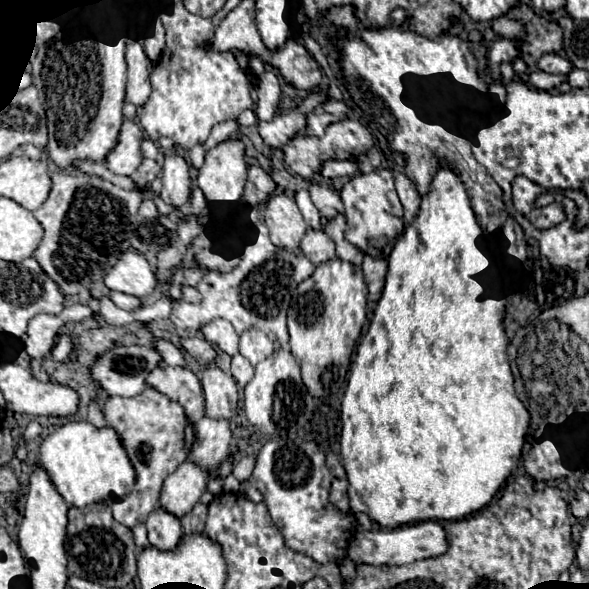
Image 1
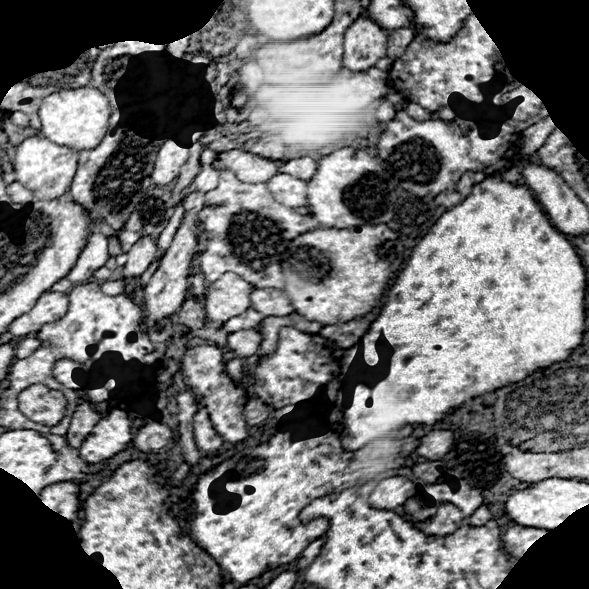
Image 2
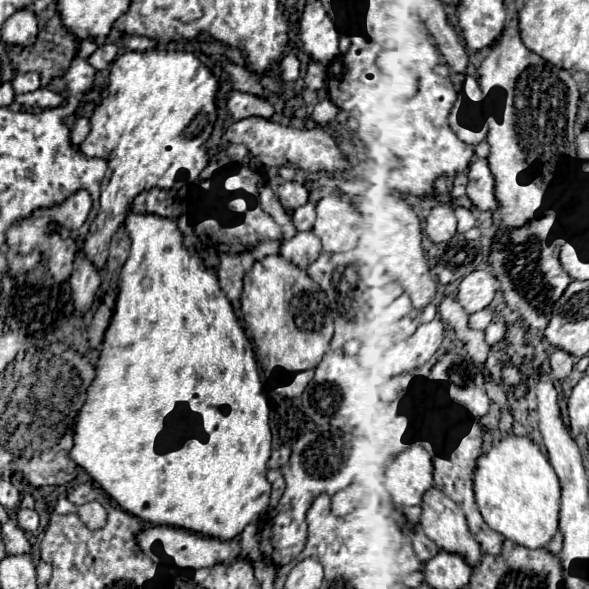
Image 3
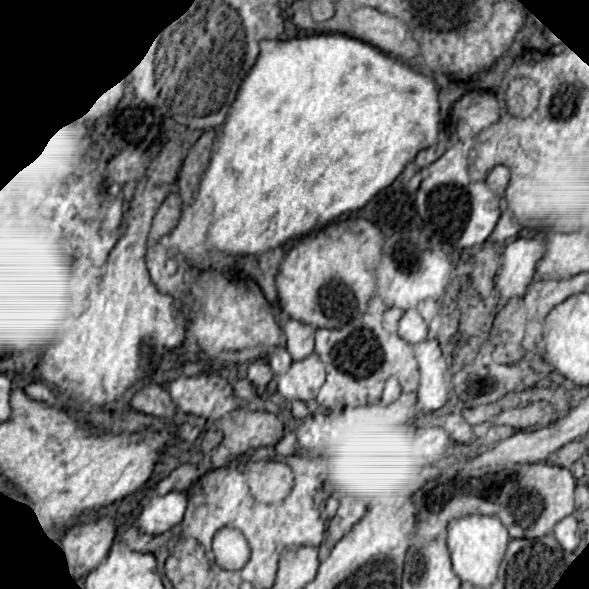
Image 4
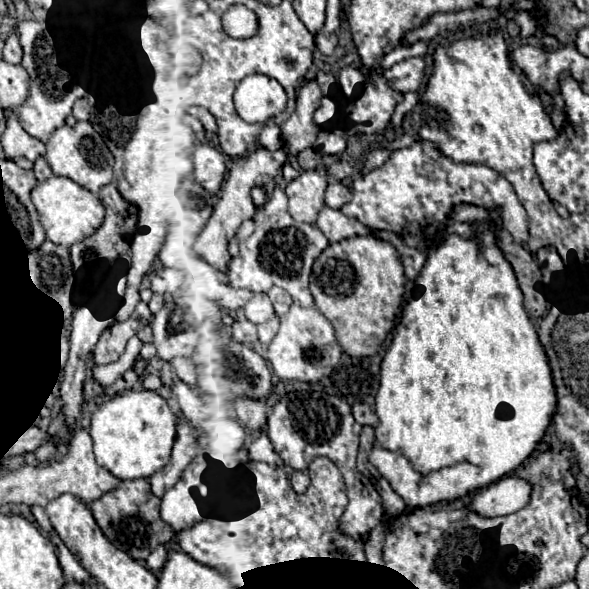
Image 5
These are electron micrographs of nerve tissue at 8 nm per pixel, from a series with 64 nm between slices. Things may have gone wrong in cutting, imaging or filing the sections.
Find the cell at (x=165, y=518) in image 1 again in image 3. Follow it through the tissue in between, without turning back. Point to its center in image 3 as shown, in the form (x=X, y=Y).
(x=450, y=571)

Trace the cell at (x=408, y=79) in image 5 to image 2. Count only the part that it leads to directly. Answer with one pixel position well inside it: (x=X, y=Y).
(x=208, y=441)

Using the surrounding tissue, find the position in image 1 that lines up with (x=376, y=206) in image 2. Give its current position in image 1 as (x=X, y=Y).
(x=299, y=401)

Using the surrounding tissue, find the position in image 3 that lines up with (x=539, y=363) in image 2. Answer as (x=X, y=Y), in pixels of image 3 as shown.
(x=81, y=417)

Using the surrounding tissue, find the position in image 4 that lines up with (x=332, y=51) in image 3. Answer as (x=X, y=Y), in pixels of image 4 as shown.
(x=183, y=508)

